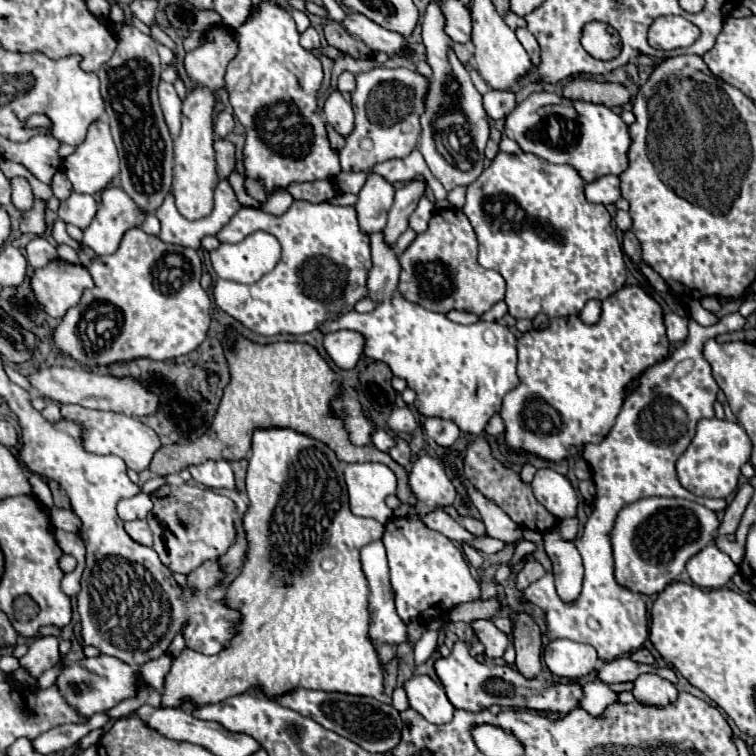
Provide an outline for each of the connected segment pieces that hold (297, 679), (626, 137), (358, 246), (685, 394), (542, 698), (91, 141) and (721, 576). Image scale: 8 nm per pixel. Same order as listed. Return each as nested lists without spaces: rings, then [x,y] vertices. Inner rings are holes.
[[[270,428],[270,430],[256,430],[252,436],[252,454],[248,460],[248,472],[246,472],[246,492],[248,492],[248,510],[244,512],[242,518],[242,526],[246,532],[246,540],[248,540],[248,550],[244,554],[244,564],[240,574],[226,586],[226,594],[222,598],[222,604],[228,608],[234,608],[240,612],[240,620],[234,628],[234,638],[230,640],[230,644],[226,646],[226,650],[220,650],[214,656],[206,656],[200,654],[196,650],[184,648],[172,662],[170,672],[164,678],[164,690],[160,694],[160,706],[162,708],[180,708],[184,702],[192,702],[196,708],[200,706],[208,706],[208,704],[218,704],[230,696],[238,696],[238,694],[246,694],[246,692],[258,692],[264,698],[278,698],[282,694],[288,694],[290,690],[296,688],[306,688],[306,690],[324,690],[324,692],[342,692],[342,694],[356,694],[356,696],[372,696],[378,698],[380,702],[388,702],[390,698],[384,694],[382,690],[382,666],[378,662],[378,654],[374,644],[368,640],[368,582],[366,576],[362,572],[360,566],[360,548],[366,546],[368,542],[374,542],[378,538],[382,538],[384,526],[372,518],[360,518],[354,516],[350,512],[348,506],[348,498],[346,498],[346,484],[344,484],[344,476],[342,476],[342,468],[344,464],[336,458],[336,454],[332,454],[332,450],[310,438],[304,434],[298,434],[290,428]],[[332,562],[330,568],[326,568],[324,564]]]
[[[534,92],[506,116],[504,134],[524,152],[536,154],[552,164],[574,166],[584,182],[594,182],[606,174],[618,176],[628,168],[628,148],[632,144],[628,124],[624,124],[624,120],[604,104],[578,102],[576,110],[576,102],[556,92]],[[550,116],[556,116],[562,128],[558,140],[550,140],[544,132]]]
[[[298,202],[290,206],[290,210],[282,216],[272,216],[266,214],[260,208],[248,208],[242,206],[230,222],[218,232],[220,242],[240,242],[240,238],[252,234],[252,232],[268,232],[282,242],[282,258],[276,264],[272,272],[268,272],[262,280],[254,282],[252,286],[238,284],[238,282],[228,282],[228,280],[218,280],[214,286],[214,300],[218,294],[218,308],[232,316],[234,320],[242,322],[246,328],[250,328],[256,334],[262,336],[274,336],[274,334],[306,334],[316,330],[324,320],[336,318],[338,314],[350,312],[354,304],[366,296],[366,278],[370,272],[370,238],[360,230],[356,210],[352,206],[330,206],[326,202],[320,204],[310,204],[310,202]]]
[[[738,312],[724,316],[718,324],[704,330],[690,330],[684,346],[680,346],[670,358],[648,368],[638,388],[634,388],[616,416],[616,424],[606,434],[600,444],[586,444],[582,458],[592,466],[592,480],[596,484],[594,512],[586,522],[582,540],[576,540],[576,548],[584,562],[582,592],[574,602],[562,602],[556,594],[554,576],[548,572],[544,578],[532,582],[522,598],[544,612],[544,624],[548,638],[568,638],[576,642],[586,642],[596,648],[598,660],[610,662],[622,654],[636,652],[648,638],[648,608],[642,594],[634,594],[614,580],[614,560],[610,546],[610,530],[614,526],[616,514],[622,506],[648,496],[672,496],[698,502],[712,512],[726,508],[723,498],[700,498],[682,488],[676,476],[676,460],[688,448],[694,438],[696,424],[702,418],[714,416],[714,400],[718,394],[718,384],[712,378],[710,364],[702,356],[704,344],[732,330],[742,330],[746,318]]]
[[[456,642],[450,656],[438,658],[434,662],[434,670],[452,706],[466,712],[488,710],[490,706],[498,704],[500,708],[532,708],[532,710],[554,710],[566,714],[572,708],[576,708],[578,700],[582,698],[582,688],[576,682],[546,684],[544,680],[538,678],[526,680],[518,670],[510,666],[486,666],[470,656],[468,646],[464,642]]]
[[[98,120],[90,126],[86,140],[76,148],[74,154],[70,154],[64,160],[64,174],[68,176],[68,180],[74,186],[74,192],[78,194],[96,194],[100,190],[104,190],[114,176],[118,174],[118,152],[116,152],[116,144],[112,140],[110,134],[110,126],[104,120]]]
[[[714,544],[700,550],[686,564],[688,576],[700,588],[722,588],[738,572],[738,566]]]

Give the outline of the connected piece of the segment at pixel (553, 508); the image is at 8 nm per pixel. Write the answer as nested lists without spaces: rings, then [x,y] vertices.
[[[540,468],[534,474],[532,480],[534,496],[540,504],[546,506],[548,512],[552,512],[558,520],[564,520],[568,516],[576,516],[576,490],[572,488],[570,480],[552,470],[552,468]]]

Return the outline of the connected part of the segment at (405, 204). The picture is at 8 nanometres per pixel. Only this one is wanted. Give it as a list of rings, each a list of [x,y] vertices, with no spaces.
[[[410,182],[408,186],[404,186],[402,190],[398,190],[394,194],[394,204],[392,204],[392,210],[388,214],[388,224],[386,224],[384,232],[382,232],[384,242],[388,246],[394,248],[398,236],[408,228],[406,220],[414,212],[414,206],[418,204],[422,194],[424,194],[424,182]]]

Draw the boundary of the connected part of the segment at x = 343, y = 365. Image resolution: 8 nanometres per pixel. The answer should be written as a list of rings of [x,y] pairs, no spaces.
[[[338,330],[332,334],[326,334],[324,340],[324,350],[330,356],[330,360],[340,368],[340,370],[352,370],[362,354],[364,348],[364,336],[352,330]]]

